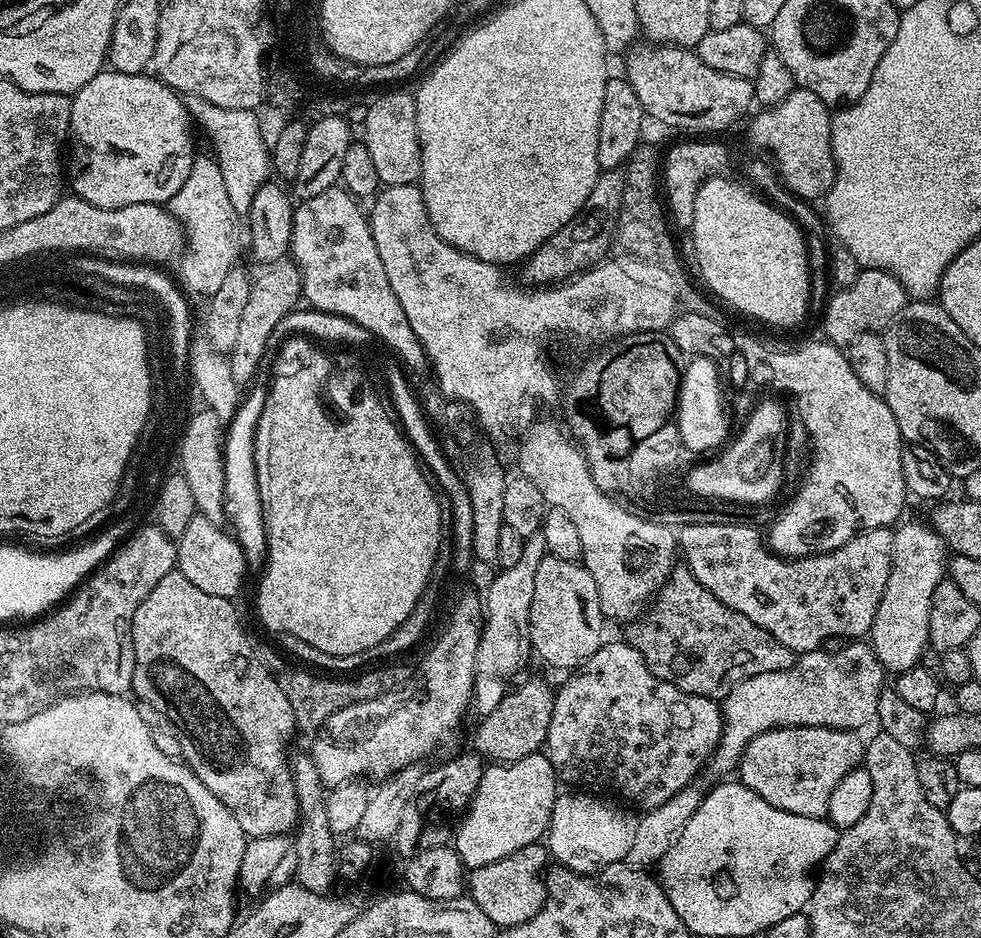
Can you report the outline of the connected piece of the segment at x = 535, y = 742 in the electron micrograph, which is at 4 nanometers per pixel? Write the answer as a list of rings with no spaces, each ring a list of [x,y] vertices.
[[[524,680],[516,686],[508,690],[498,706],[479,721],[481,724],[472,736],[471,747],[485,761],[510,764],[518,758],[537,755],[548,743],[550,714],[554,714],[556,697],[553,685],[544,680]]]

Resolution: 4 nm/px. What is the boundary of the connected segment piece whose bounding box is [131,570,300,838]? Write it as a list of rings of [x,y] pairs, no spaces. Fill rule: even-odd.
[[[179,570],[166,574],[166,578],[142,598],[142,606],[138,606],[132,619],[134,678],[131,691],[137,692],[139,699],[170,725],[180,743],[183,763],[204,783],[206,790],[234,814],[234,822],[242,826],[245,837],[283,836],[297,827],[300,811],[290,756],[284,753],[292,735],[297,735],[296,719],[275,675],[268,673],[252,653],[234,605],[232,600],[218,598],[218,594],[198,590]]]

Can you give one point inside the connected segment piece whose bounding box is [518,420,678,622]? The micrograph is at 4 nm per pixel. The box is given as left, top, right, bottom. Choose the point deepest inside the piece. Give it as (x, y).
(629, 557)

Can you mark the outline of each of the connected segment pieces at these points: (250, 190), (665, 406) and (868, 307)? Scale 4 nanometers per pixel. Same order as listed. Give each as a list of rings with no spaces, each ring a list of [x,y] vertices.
[[[181,93],[181,100],[188,114],[206,128],[216,150],[214,154],[222,170],[222,178],[225,179],[230,203],[238,216],[246,216],[253,204],[255,189],[267,183],[272,172],[270,150],[267,141],[264,142],[260,122],[256,116],[258,114],[253,109],[214,106],[198,94]]]
[[[640,338],[620,352],[601,370],[598,401],[600,408],[616,424],[628,428],[633,441],[639,441],[663,428],[677,411],[677,392],[680,388],[681,369],[668,353],[669,345],[660,338]]]
[[[865,267],[854,278],[850,286],[833,291],[822,313],[824,319],[823,335],[837,346],[847,346],[851,340],[864,332],[880,332],[896,319],[898,310],[909,303],[910,297],[905,292],[902,282],[894,278],[892,272],[881,268]]]

